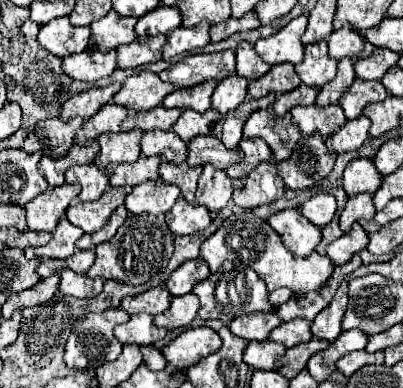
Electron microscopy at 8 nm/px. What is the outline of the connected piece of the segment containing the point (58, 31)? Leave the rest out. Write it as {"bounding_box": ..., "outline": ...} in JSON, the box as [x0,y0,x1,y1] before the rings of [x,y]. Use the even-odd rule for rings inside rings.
{"bounding_box":[37,18,89,58],"outline":[[[59,18],[55,22],[43,24],[37,36],[41,48],[47,52],[65,58],[69,54],[79,54],[87,48],[89,28],[87,26],[71,26],[69,18]]]}

